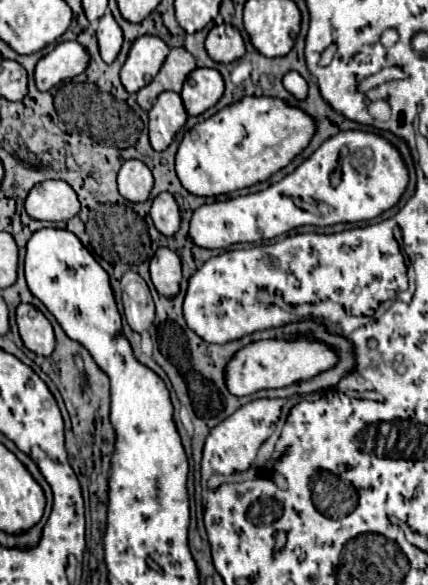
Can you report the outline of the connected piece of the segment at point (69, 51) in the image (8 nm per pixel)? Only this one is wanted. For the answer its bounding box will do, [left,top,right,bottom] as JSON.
[34,42,90,92]

